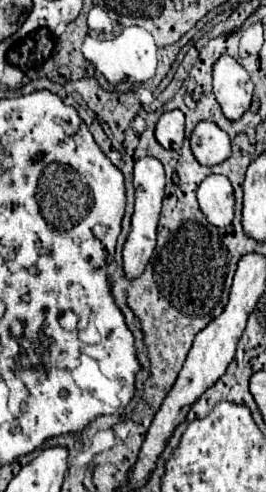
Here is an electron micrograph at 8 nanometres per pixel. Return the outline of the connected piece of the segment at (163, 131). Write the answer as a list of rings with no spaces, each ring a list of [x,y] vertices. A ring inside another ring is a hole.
[[[179,109],[167,111],[155,125],[155,137],[165,149],[181,149],[185,139],[185,117]]]

